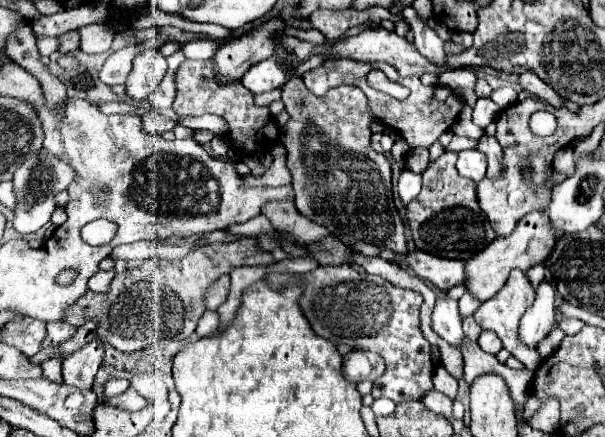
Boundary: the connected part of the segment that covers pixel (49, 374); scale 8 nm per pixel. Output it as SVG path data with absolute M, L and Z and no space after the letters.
M49 358L41 364L41 368L43 368L43 378L57 382L57 384L63 382L63 378L61 378L61 358Z

